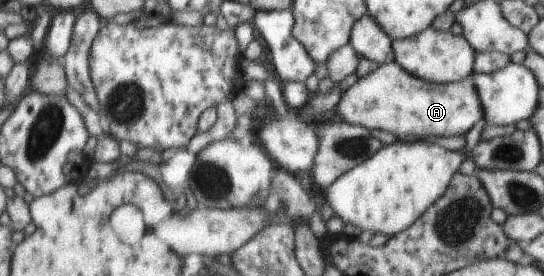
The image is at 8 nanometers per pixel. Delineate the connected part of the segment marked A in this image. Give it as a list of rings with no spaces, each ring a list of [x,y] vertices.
[[[397,62],[379,64],[368,75],[358,78],[329,112],[350,125],[367,130],[388,131],[397,137],[450,137],[464,135],[484,116],[477,86],[469,75],[449,84],[430,83],[406,73]]]

